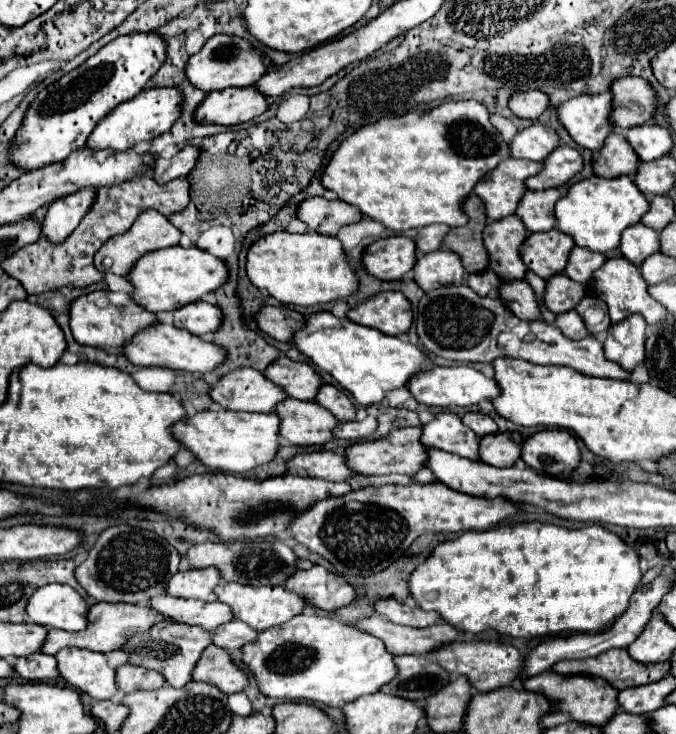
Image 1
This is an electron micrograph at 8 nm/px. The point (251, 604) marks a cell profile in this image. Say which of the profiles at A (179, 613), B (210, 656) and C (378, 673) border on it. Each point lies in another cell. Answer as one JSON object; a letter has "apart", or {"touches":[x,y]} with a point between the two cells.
{"A":{"touches":[229,607]},"B":"apart","C":{"touches":[282,623]}}

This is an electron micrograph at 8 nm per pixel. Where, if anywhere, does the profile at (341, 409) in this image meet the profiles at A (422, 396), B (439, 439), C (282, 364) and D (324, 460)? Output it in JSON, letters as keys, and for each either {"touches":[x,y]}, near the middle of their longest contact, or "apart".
{"A":"apart","B":"apart","C":{"touches":[317,390]},"D":"apart"}

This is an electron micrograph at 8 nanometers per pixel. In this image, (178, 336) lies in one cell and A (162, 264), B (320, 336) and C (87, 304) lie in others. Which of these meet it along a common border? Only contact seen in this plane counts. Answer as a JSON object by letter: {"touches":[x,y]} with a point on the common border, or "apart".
{"A":{"touches":[163,310]},"B":"apart","C":{"touches":[139,330]}}

